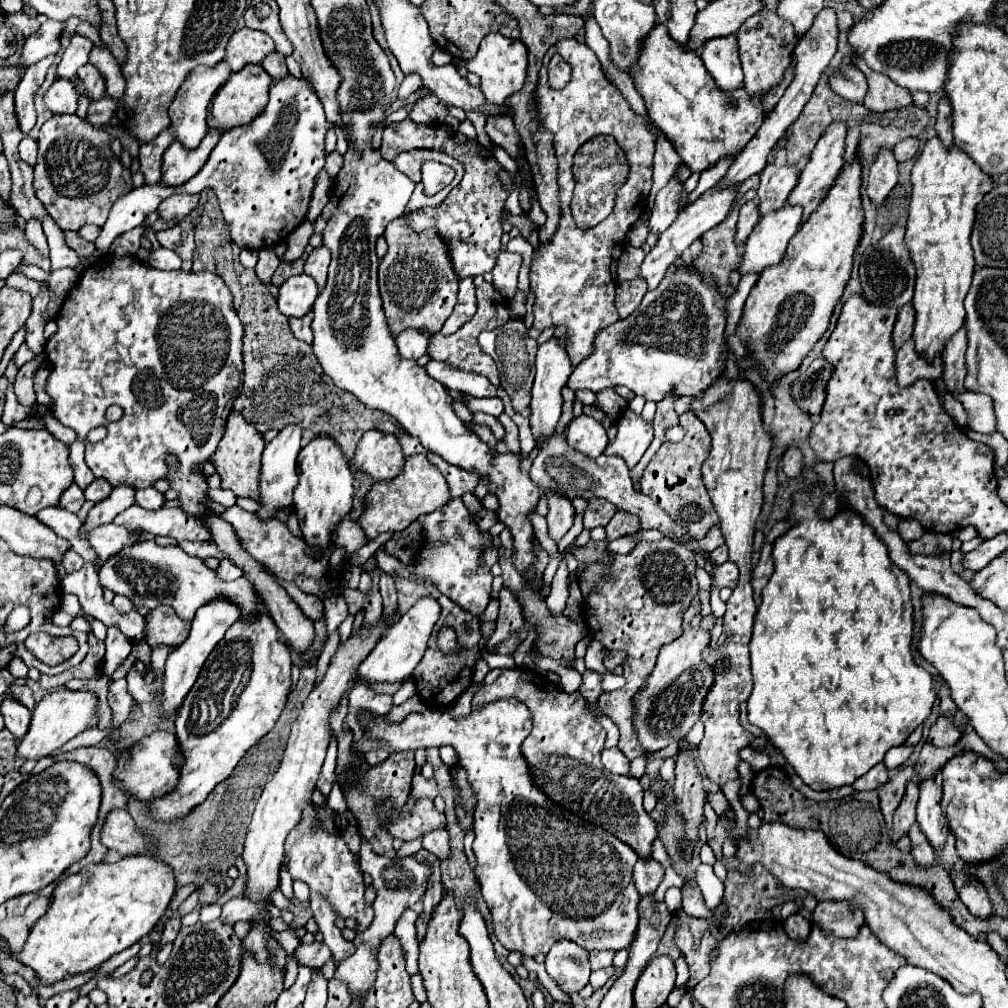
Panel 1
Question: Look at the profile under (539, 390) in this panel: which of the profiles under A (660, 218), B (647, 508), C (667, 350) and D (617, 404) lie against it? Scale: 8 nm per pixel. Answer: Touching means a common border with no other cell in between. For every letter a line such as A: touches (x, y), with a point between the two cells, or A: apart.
A: apart
B: touches (546, 437)
C: touches (569, 376)
D: apart

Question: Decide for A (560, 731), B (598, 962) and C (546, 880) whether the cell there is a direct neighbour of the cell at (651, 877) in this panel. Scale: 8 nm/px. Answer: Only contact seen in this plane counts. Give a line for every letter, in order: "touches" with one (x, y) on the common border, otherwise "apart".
A: touches (645, 861)
B: apart
C: touches (633, 881)

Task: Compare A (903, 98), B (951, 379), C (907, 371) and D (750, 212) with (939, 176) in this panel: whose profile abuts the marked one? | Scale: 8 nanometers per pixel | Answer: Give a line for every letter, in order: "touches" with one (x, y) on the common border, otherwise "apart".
A: apart
B: touches (950, 338)
C: touches (920, 354)
D: apart

